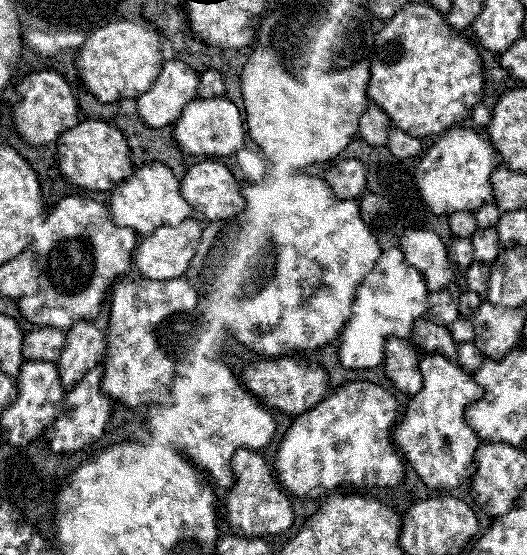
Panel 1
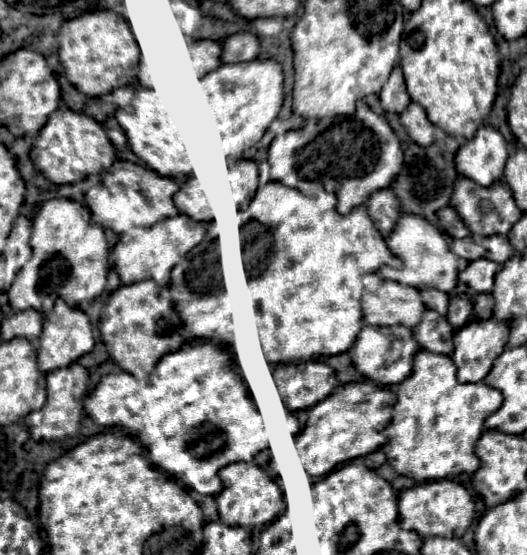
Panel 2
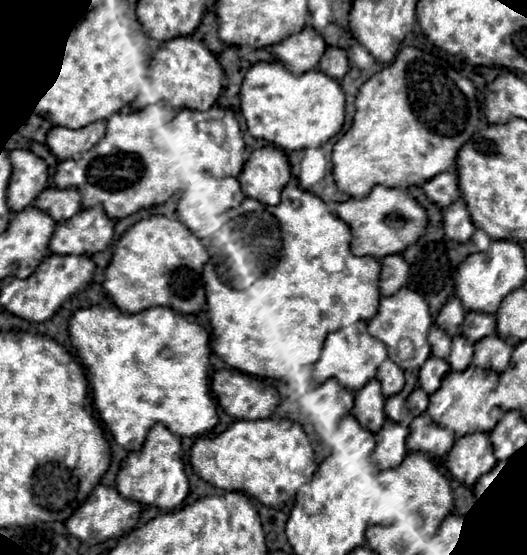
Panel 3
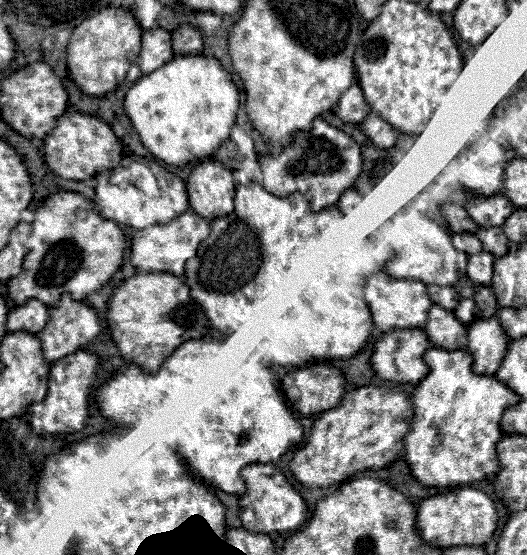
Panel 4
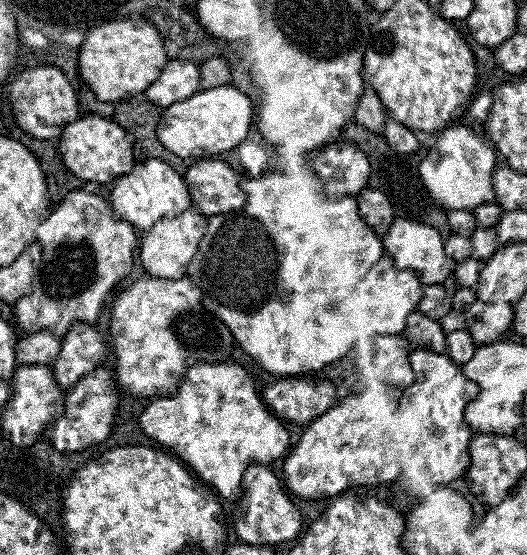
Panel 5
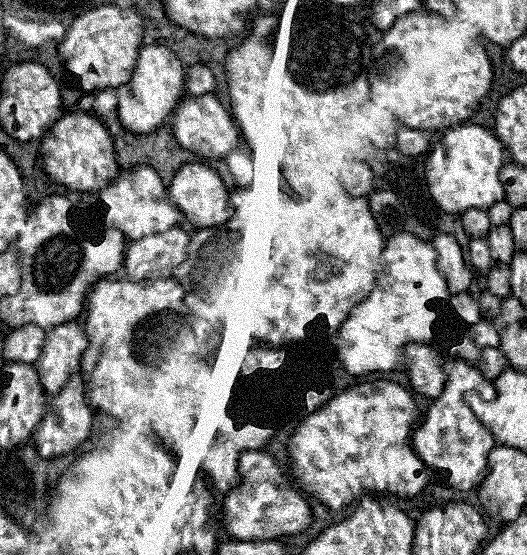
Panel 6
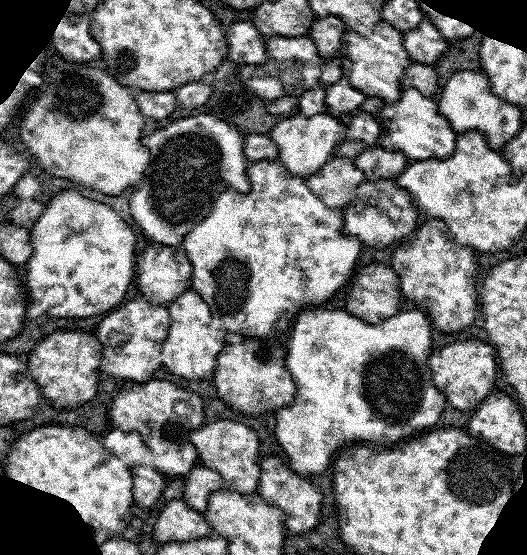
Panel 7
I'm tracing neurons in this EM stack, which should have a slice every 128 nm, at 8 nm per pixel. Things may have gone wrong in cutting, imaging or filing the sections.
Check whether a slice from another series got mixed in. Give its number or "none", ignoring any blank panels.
none

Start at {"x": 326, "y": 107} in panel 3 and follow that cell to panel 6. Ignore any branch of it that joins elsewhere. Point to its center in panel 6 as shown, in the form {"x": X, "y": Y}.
{"x": 205, "y": 127}

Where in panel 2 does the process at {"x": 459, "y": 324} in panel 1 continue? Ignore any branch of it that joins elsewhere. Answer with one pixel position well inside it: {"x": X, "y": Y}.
{"x": 461, "y": 309}

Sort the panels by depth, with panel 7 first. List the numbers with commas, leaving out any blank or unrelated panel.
7, 2, 4, 3, 5, 1, 6

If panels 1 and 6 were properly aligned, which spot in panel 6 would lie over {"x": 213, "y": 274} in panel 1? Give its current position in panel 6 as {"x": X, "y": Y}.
{"x": 199, "y": 275}

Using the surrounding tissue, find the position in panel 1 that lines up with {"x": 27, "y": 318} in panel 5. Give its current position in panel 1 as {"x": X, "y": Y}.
{"x": 33, "y": 311}

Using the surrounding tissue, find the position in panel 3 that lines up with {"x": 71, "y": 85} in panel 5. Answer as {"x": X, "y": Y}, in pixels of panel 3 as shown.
{"x": 202, "y": 7}

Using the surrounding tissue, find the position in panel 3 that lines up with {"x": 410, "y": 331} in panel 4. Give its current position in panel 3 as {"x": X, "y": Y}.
{"x": 344, "y": 385}

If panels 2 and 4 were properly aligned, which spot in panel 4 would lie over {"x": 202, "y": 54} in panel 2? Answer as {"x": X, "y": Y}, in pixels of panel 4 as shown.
{"x": 158, "y": 36}

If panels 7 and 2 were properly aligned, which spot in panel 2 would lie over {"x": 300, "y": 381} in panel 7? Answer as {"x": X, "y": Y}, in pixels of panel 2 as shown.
{"x": 160, "y": 369}

